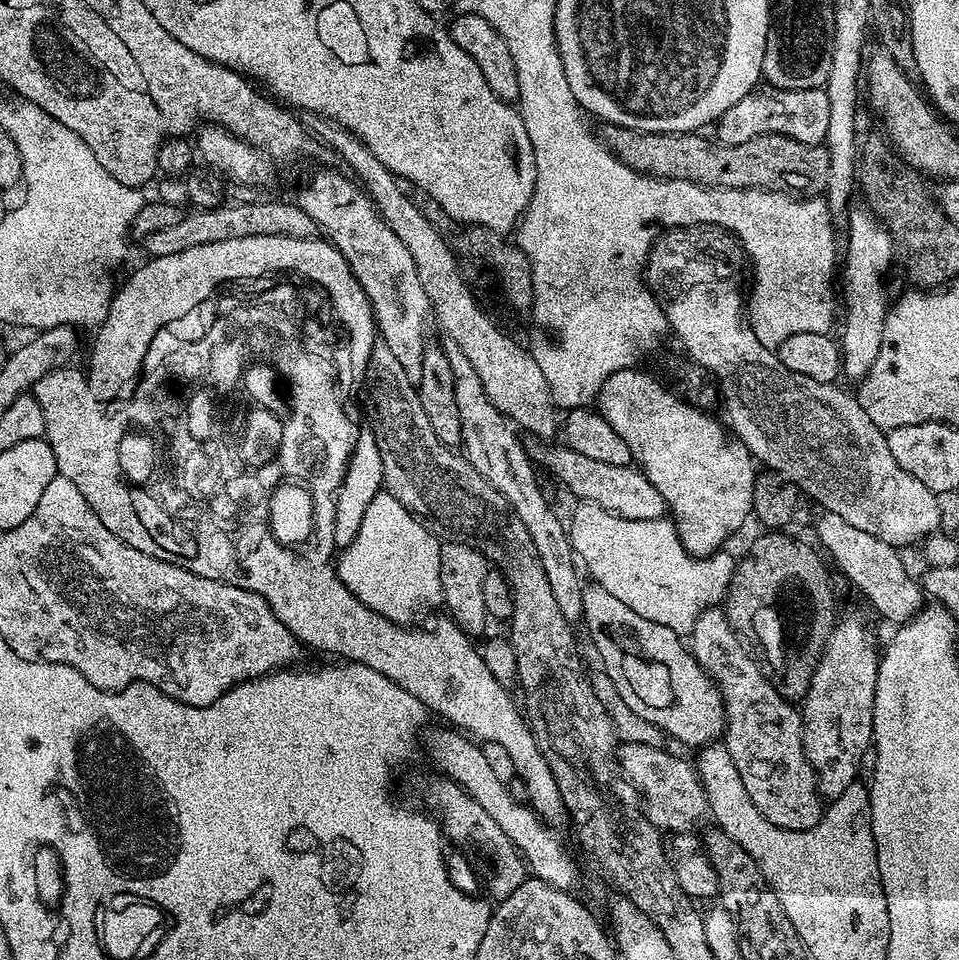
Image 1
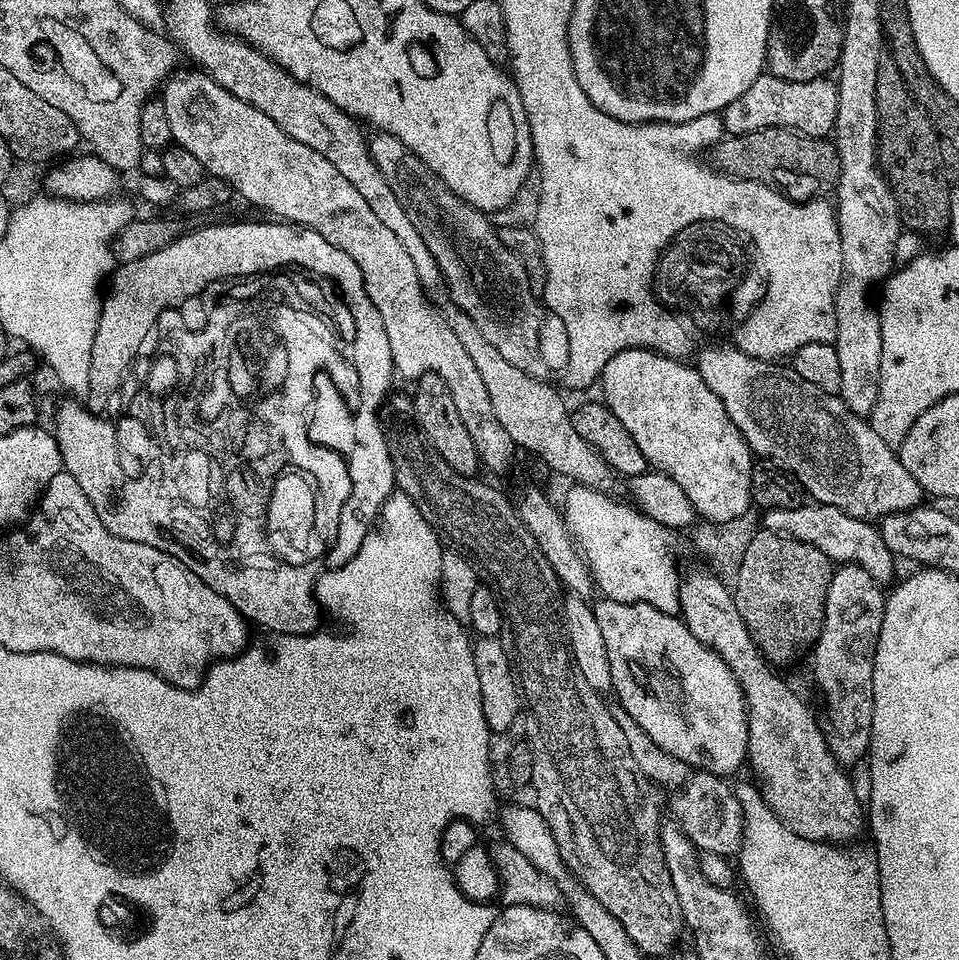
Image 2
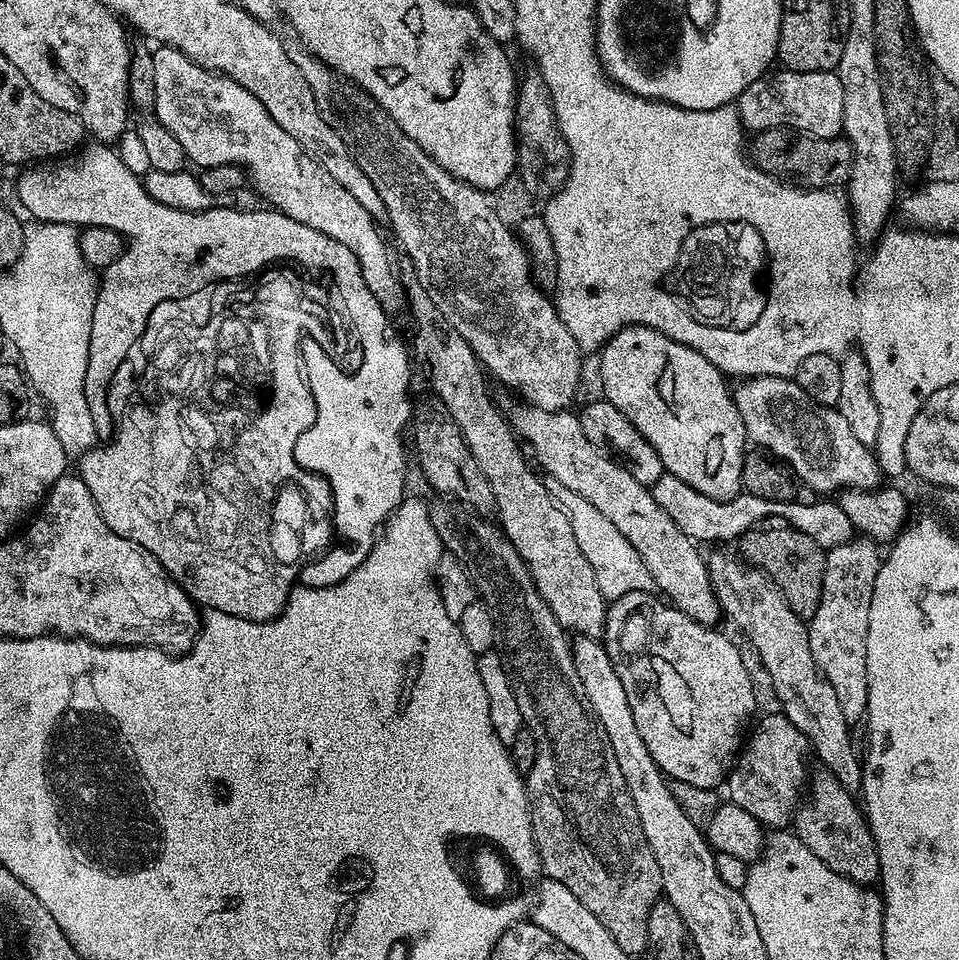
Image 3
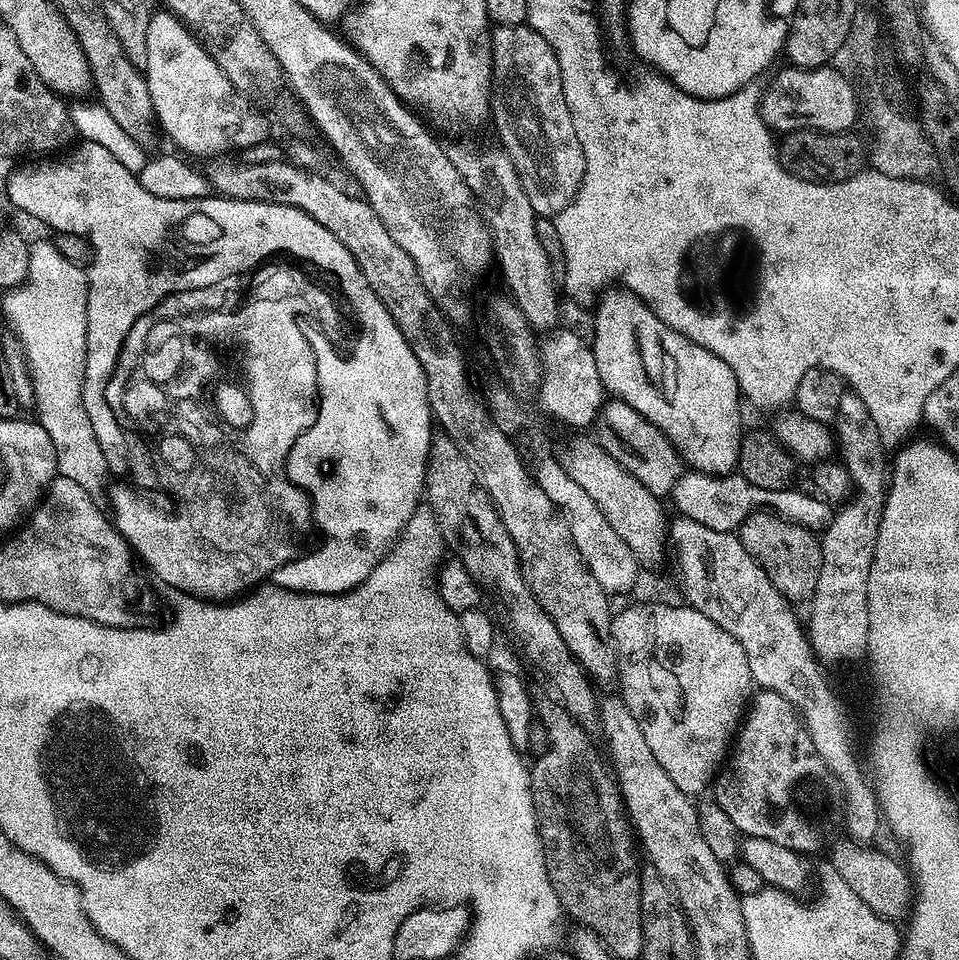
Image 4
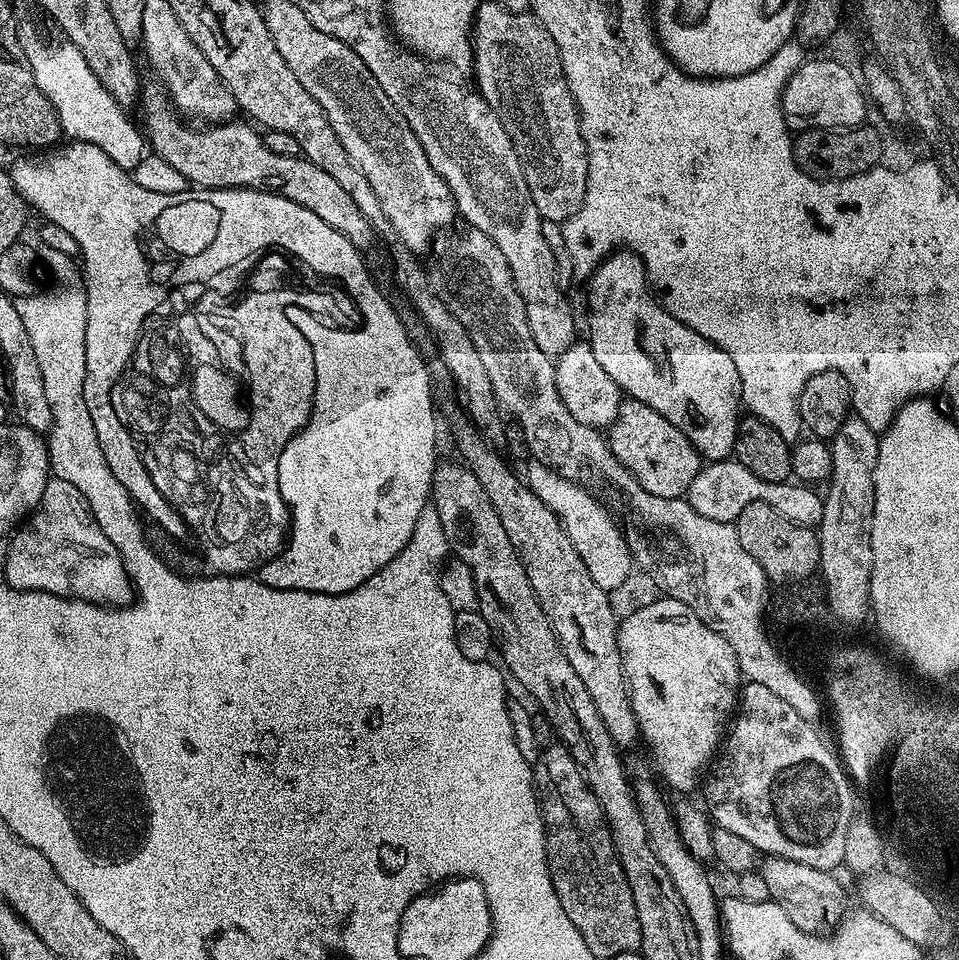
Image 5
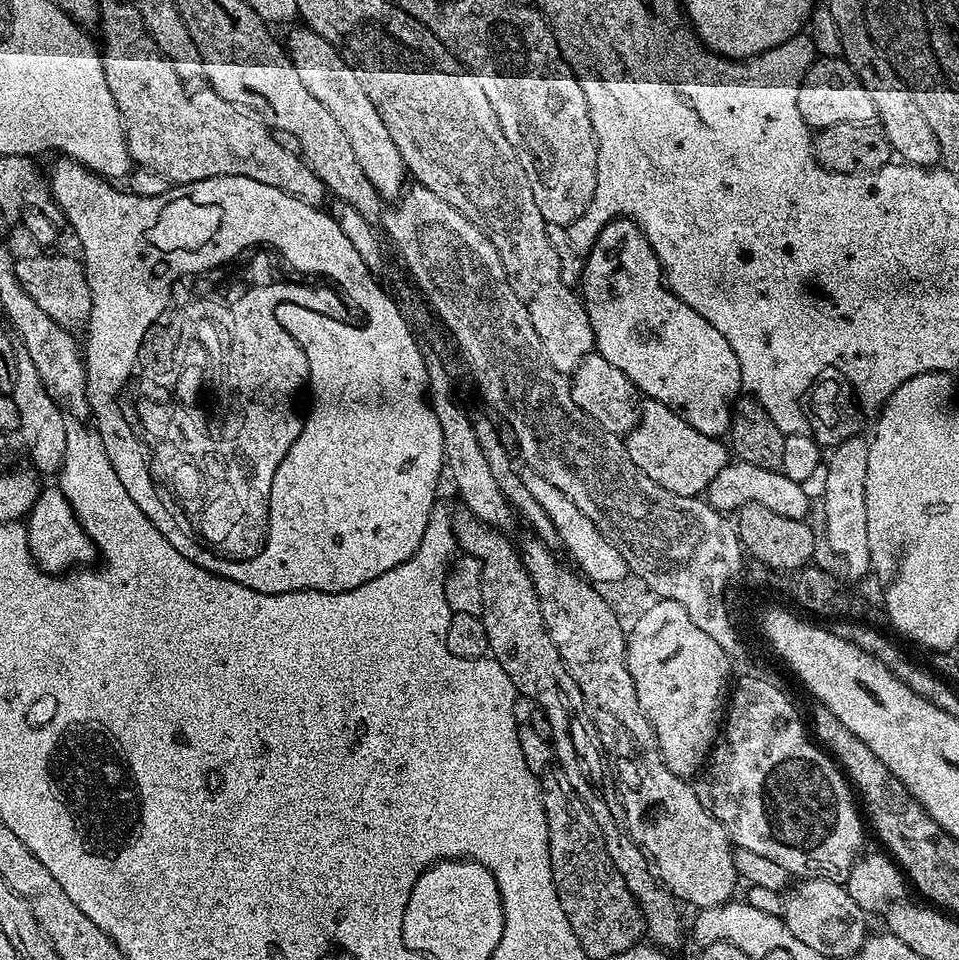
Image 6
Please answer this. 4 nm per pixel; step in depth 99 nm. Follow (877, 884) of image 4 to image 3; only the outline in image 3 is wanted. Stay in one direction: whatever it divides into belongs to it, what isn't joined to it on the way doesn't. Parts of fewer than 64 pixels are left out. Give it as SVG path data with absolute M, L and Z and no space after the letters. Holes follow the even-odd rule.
M824 770L821 773L821 776L811 777L810 791L794 817L795 834L822 858L822 862L826 862L826 866L830 866L830 870L856 884L875 885L880 879L880 859L861 805L831 772Z

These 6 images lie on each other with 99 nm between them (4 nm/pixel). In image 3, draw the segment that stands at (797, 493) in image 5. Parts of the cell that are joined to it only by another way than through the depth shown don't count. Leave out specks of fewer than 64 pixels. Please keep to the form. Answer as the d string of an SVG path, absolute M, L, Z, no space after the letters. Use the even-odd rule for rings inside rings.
M664 475L658 478L656 484L651 485L652 497L670 518L682 530L682 534L691 536L697 542L703 540L732 540L739 541L741 536L751 532L753 528L763 525L767 516L777 516L777 521L791 526L797 532L806 534L818 542L818 546L825 550L845 544L853 539L854 529L850 518L846 518L846 510L842 510L839 503L830 501L828 498L820 498L817 504L800 504L801 502L770 502L766 498L758 498L741 494L733 500L715 500L706 498L706 494L698 494L694 486L686 486L682 478Z

